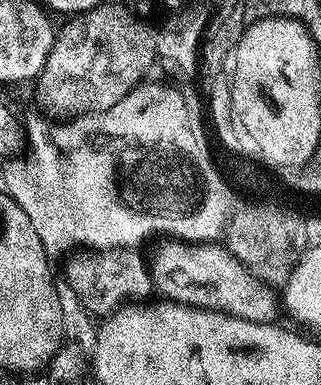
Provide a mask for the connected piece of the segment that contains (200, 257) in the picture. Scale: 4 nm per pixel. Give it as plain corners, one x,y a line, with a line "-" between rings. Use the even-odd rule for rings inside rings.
171,238
166,241
168,244
163,244
159,249
155,252
155,257
152,260
149,260
149,271
151,273
151,279
153,281
154,287
156,289
159,288
164,292
166,299
168,301
177,303
177,304
191,304
195,308
204,308
205,310
209,310
210,312
224,312
227,316
236,316
237,318
241,318
242,320
249,320
251,322
257,322
258,324
265,324
276,319
275,315
278,314
279,308
281,312
281,300
277,295
277,292
274,292
273,289
270,288
267,284
262,284
261,281
258,280
256,273
252,271
252,269
248,268
243,261
238,260
233,253
228,252
226,247
222,243
219,242
184,242
178,238

